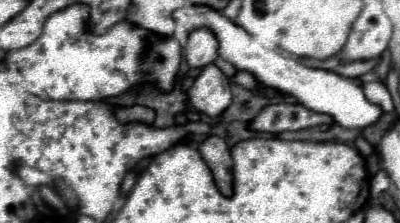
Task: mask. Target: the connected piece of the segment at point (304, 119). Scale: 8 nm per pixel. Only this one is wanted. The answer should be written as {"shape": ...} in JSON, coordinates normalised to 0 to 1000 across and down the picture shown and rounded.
{"shape":[[[700,457],[700,466],[675,466],[675,475],[655,484],[635,520],[635,538],[625,538],[625,583],[695,601],[710,583],[755,583],[755,574],[780,574],[780,565],[800,565],[800,556],[830,565],[835,538],[820,511],[780,502],[780,493],[760,484],[755,466]]]}

